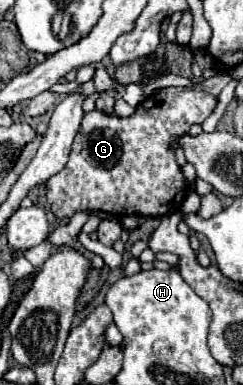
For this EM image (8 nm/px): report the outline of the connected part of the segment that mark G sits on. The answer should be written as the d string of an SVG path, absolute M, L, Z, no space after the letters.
M169 87L159 91L153 101L149 109L141 103L131 117L101 111L85 113L67 167L45 183L47 201L55 217L73 217L85 209L105 211L115 217L163 217L181 205L185 191L175 187L175 177L185 175L177 165L173 143L191 125L203 123L213 113L217 99L201 87Z

